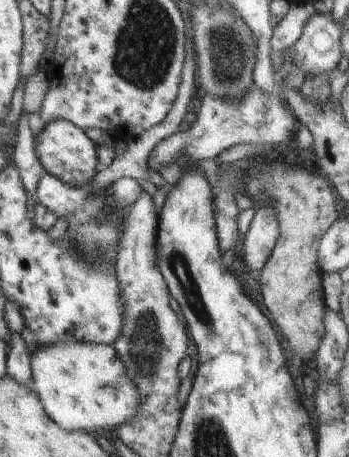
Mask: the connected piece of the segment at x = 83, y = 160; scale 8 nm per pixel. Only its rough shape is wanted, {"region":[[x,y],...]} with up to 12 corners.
{"region":[[68,120],[34,136],[43,168],[70,185],[95,178],[96,145]]}

